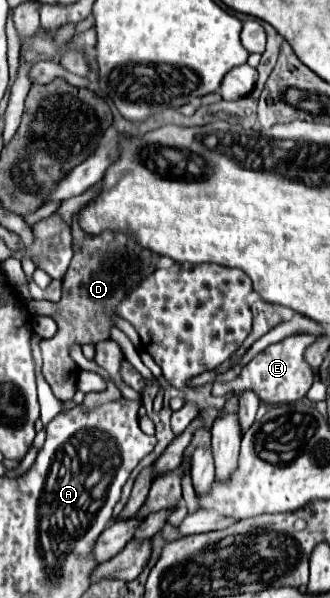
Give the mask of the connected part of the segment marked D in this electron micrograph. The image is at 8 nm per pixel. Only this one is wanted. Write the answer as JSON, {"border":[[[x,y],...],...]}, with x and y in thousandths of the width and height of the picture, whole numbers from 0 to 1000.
{"border":[[[230,360],[218,363],[218,393],[224,393],[224,433],[218,433],[218,440],[212,440],[212,446],[194,460],[194,470],[188,470],[188,500],[176,507],[152,507],[152,510],[139,510],[139,503],[91,503],[85,507],[85,520],[97,527],[145,527],[176,540],[176,557],[158,567],[127,567],[121,584],[127,584],[127,600],[133,600],[133,610],[127,610],[133,634],[145,637],[145,644],[158,647],[158,657],[182,671],[206,671],[206,667],[224,664],[230,637],[236,637],[236,624],[242,624],[242,614],[212,597],[212,580],[224,574],[236,574],[236,577],[261,577],[261,574],[291,577],[303,570],[333,567],[333,550],[345,547],[345,530],[358,530],[364,503],[406,480],[418,480],[424,470],[436,470],[455,457],[473,453],[473,440],[485,433],[479,423],[461,423],[455,416],[430,413],[406,400],[406,393],[394,393],[382,386],[376,390],[370,386],[309,386],[303,393],[261,390],[236,376]]]}

